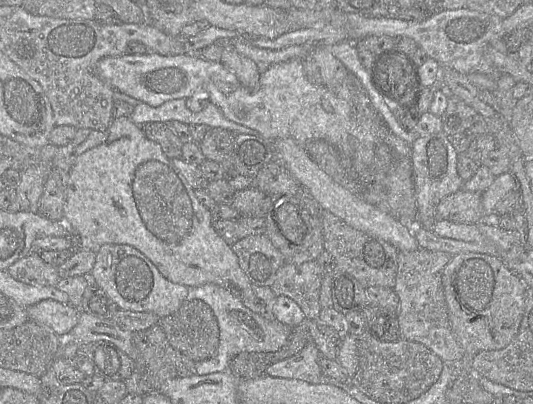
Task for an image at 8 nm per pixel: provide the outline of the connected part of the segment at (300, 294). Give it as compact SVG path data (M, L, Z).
M316 261L299 265L284 263L278 269L271 289L276 296L286 296L294 300L306 319L319 320L319 295L324 274Z

